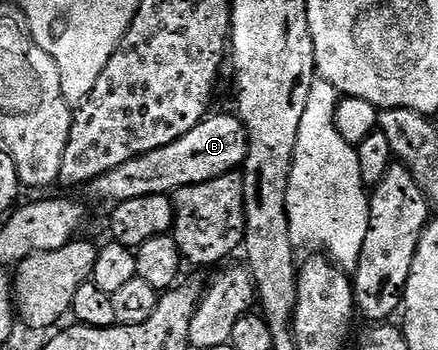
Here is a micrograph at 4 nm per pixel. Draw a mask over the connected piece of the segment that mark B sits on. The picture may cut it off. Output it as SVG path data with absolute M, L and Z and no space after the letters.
M229 113L206 116L194 129L187 131L187 135L175 139L175 143L167 143L167 147L159 147L159 151L147 151L147 155L139 155L123 163L123 167L115 167L115 171L96 177L89 182L88 192L108 203L139 199L143 195L172 195L179 188L207 183L219 179L219 175L240 170L249 150L249 136L241 118Z

